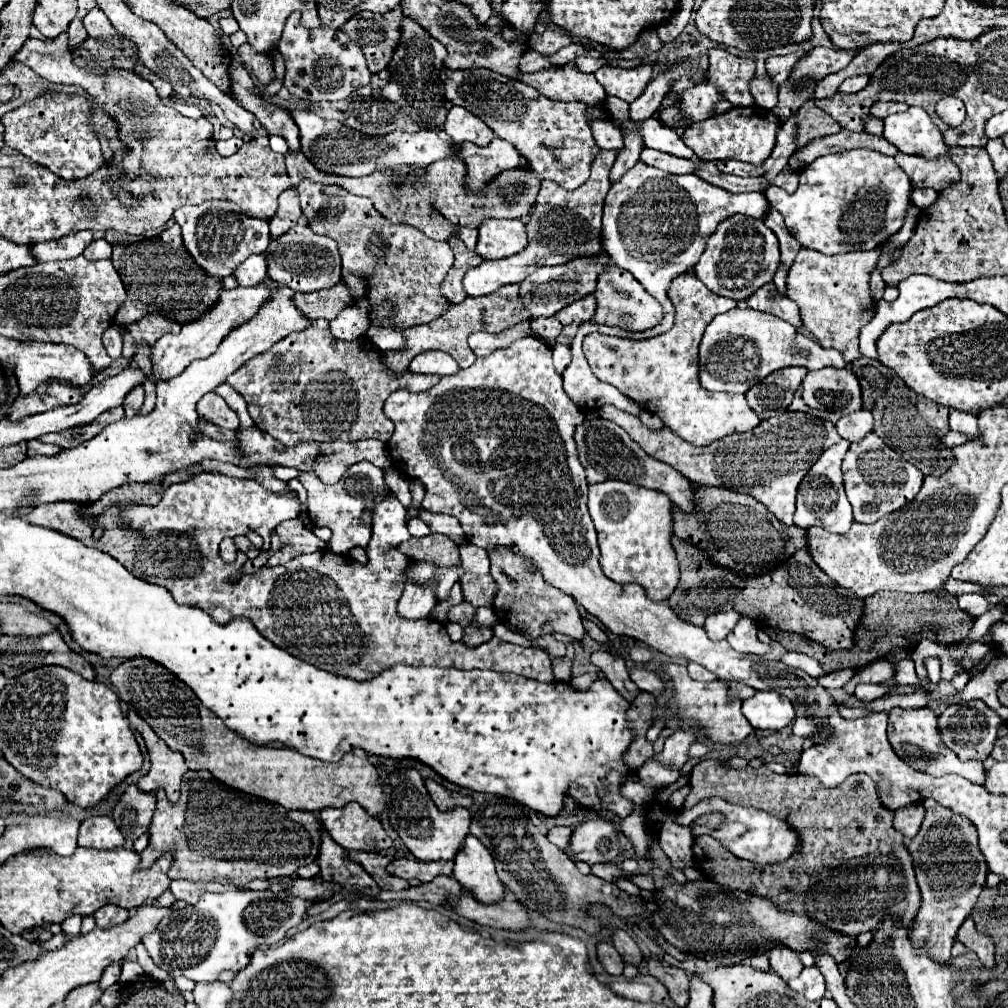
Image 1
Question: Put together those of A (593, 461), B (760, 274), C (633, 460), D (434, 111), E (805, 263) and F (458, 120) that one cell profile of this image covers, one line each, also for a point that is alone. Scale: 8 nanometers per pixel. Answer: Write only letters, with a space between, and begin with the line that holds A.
A C
B
D
E
F

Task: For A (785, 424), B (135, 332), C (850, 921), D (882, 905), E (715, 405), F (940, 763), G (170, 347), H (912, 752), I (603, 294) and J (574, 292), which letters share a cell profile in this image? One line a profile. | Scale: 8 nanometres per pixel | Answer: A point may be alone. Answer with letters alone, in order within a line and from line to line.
A
B
C D
E
F H
G
I
J

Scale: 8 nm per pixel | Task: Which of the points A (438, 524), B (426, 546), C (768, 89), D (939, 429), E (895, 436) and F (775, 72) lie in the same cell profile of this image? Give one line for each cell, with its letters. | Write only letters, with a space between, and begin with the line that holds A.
A
B
C
D E
F

